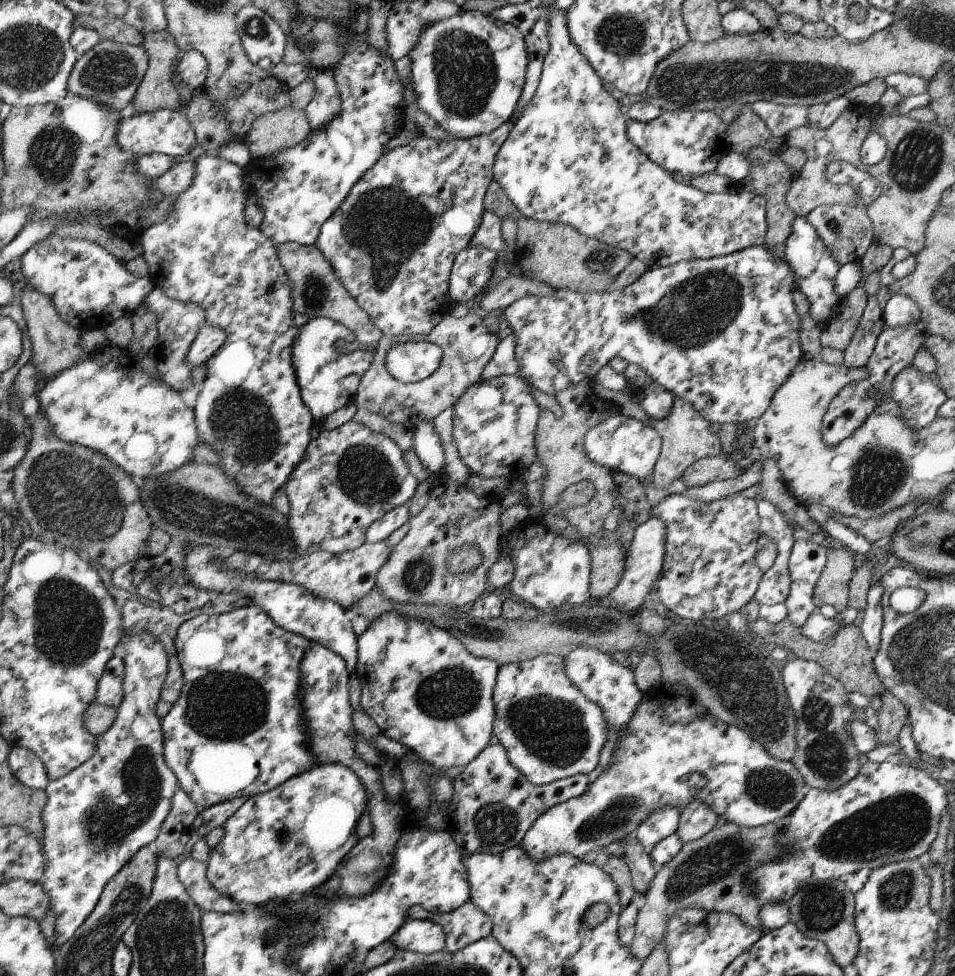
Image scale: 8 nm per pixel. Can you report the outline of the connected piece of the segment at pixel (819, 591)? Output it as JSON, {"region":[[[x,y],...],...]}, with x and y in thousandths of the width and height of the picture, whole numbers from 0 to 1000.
{"region":[[[886,560],[867,563],[865,578],[852,601],[854,621],[871,620],[877,629],[888,624],[889,596],[894,587],[894,566]]]}

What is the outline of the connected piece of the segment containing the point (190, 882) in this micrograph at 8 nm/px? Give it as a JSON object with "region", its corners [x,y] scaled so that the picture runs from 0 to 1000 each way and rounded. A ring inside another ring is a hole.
{"region":[[[194,879],[186,886],[186,900],[198,913],[202,923],[206,925],[212,934],[226,933],[229,935],[242,935],[251,933],[250,926],[229,915],[218,902],[217,883]]]}

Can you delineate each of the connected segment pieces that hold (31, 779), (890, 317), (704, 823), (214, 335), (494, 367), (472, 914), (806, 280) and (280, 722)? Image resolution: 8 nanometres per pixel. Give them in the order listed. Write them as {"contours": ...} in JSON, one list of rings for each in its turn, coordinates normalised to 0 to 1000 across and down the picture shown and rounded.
{"contours":[[[[15,764],[9,775],[10,785],[27,805],[49,809],[54,802],[51,786],[43,774],[24,764]]],[[[936,302],[932,304],[926,314],[925,327],[928,335],[952,335],[960,333],[964,328],[964,320],[961,313],[949,302]]],[[[726,821],[713,831],[713,842],[709,855],[717,865],[741,855],[750,844],[754,844],[751,834],[733,821]]],[[[215,333],[206,342],[206,346],[197,361],[199,377],[203,378],[216,373],[216,370],[222,367],[235,352],[236,340],[230,335]]],[[[540,343],[529,344],[523,350],[519,361],[506,377],[504,389],[519,387],[520,385],[542,384],[543,373],[539,366],[541,356]]],[[[493,922],[468,935],[452,934],[434,927],[428,930],[429,941],[448,942],[458,945],[466,954],[467,975],[476,976],[495,965],[503,964],[515,957],[516,942]]],[[[834,222],[827,242],[822,248],[822,261],[829,277],[834,279],[834,297],[846,306],[847,323],[854,333],[863,336],[883,318],[884,305],[876,300],[875,285],[881,270],[860,247],[855,236],[841,222]]],[[[266,619],[245,624],[244,626],[229,630],[208,629],[196,635],[186,643],[182,655],[186,678],[192,686],[193,701],[191,702],[186,717],[180,722],[178,730],[169,737],[170,747],[173,753],[173,781],[185,794],[186,806],[191,808],[205,823],[208,832],[212,829],[234,823],[243,819],[259,818],[271,815],[282,809],[289,808],[291,804],[299,801],[311,793],[318,792],[332,783],[332,774],[328,773],[328,766],[321,760],[324,756],[323,736],[318,725],[318,701],[314,686],[315,678],[320,674],[320,668],[327,664],[324,655],[316,651],[297,645],[283,633],[279,626]]]]}

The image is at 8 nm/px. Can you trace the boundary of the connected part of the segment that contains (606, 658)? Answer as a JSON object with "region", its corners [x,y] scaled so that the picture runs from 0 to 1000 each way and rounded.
{"region":[[[603,665],[592,674],[592,686],[596,694],[608,705],[609,709],[634,728],[639,746],[649,746],[647,757],[658,744],[673,711],[665,698],[664,690],[658,683],[649,681],[639,669],[624,665]]]}

